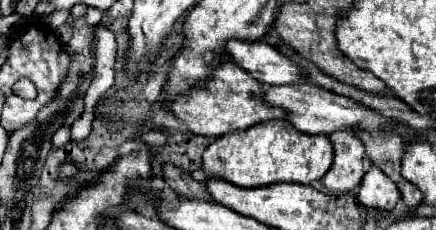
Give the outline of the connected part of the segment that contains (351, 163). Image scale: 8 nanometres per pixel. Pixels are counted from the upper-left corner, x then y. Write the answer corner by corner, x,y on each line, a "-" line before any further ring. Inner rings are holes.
337,131
329,135
333,143
333,165
323,177
323,185
329,193
349,193
361,183
365,175
365,145
349,131

